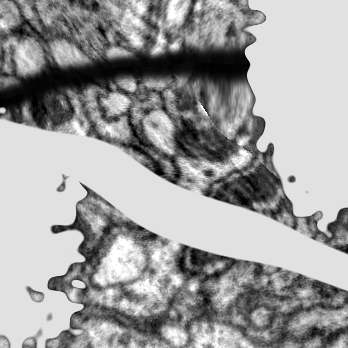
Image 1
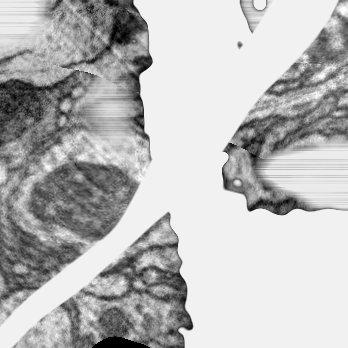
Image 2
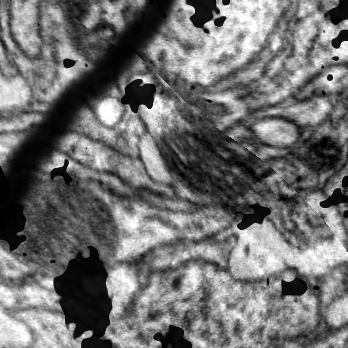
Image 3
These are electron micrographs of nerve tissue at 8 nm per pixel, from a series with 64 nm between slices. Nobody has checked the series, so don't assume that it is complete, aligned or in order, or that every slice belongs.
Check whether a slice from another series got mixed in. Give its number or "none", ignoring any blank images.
2

